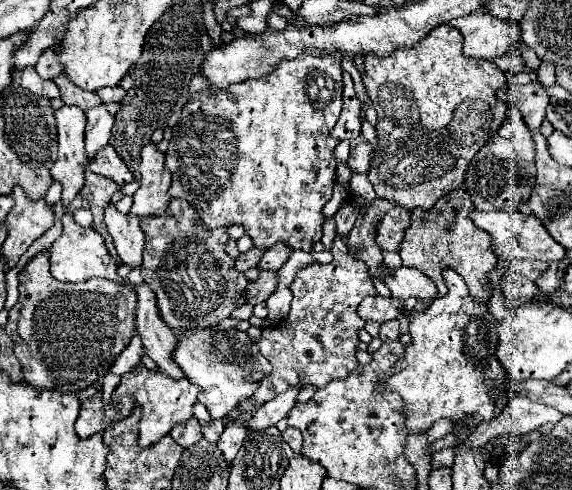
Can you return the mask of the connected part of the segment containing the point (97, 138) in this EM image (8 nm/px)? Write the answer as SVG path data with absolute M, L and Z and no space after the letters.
M105 105L93 107L91 111L85 113L87 115L87 127L85 127L85 151L87 155L95 155L95 151L99 151L99 147L105 147L109 137L111 137L111 127L115 123L115 119L107 113Z

